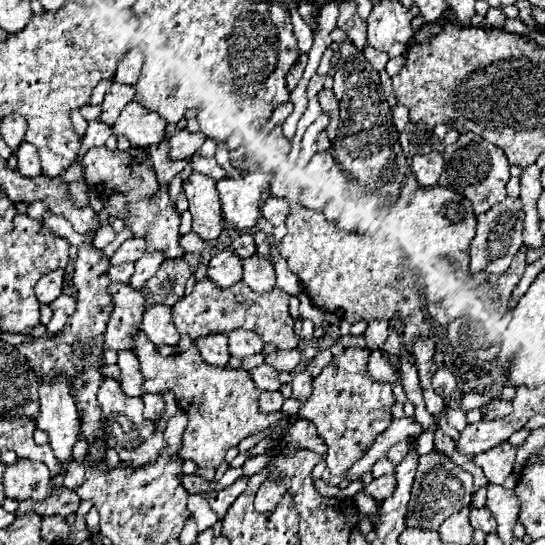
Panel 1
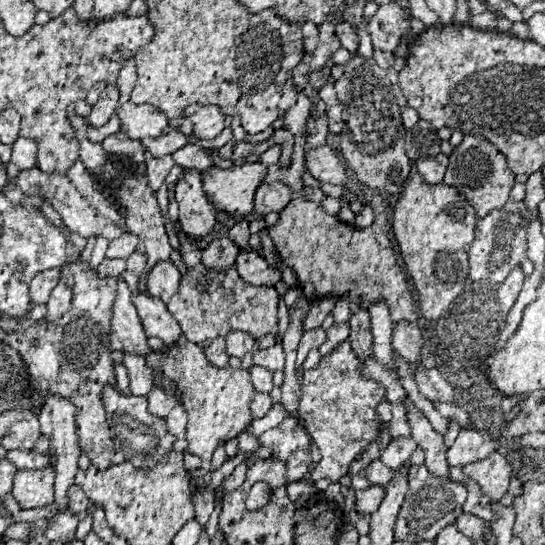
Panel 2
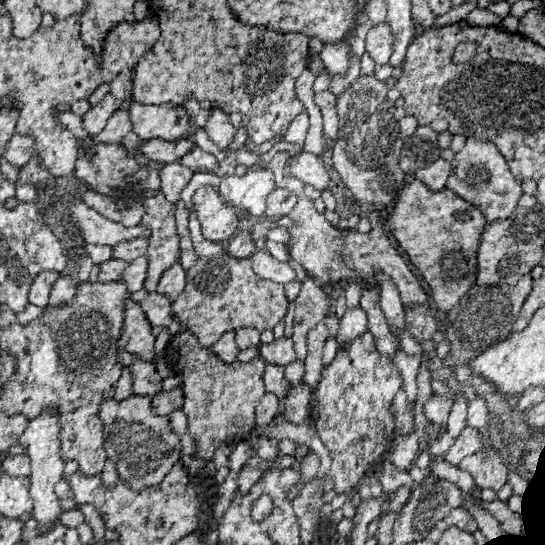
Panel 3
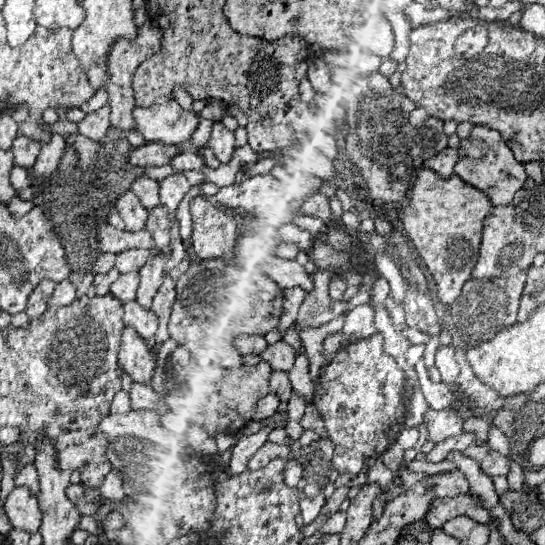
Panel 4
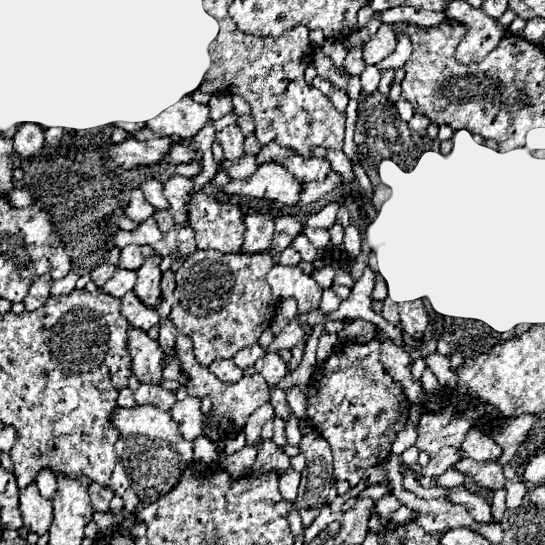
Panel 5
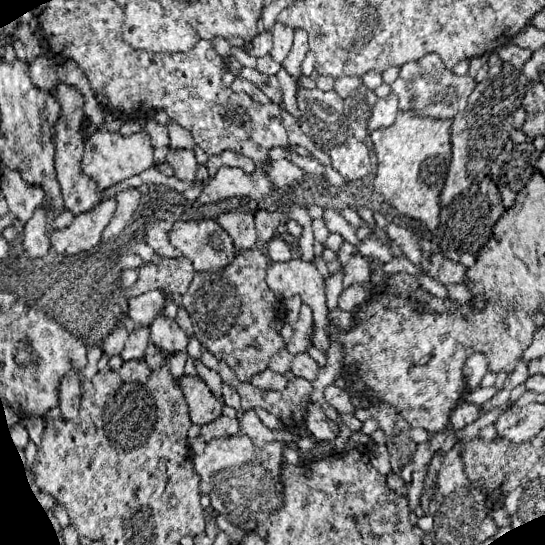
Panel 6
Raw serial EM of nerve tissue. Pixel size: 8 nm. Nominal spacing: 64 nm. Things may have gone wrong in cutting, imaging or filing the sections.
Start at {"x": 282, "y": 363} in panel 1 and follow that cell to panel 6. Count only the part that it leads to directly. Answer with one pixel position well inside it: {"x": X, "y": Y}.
{"x": 304, "y": 366}

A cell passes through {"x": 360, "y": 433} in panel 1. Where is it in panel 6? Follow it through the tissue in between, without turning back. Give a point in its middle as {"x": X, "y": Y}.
{"x": 406, "y": 360}

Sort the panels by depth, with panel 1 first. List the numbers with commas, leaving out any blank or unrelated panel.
1, 2, 3, 4, 5, 6

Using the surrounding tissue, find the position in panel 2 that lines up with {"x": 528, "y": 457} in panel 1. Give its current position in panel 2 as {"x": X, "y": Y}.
{"x": 522, "y": 466}

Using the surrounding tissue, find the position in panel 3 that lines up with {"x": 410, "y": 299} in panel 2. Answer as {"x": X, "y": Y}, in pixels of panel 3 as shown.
{"x": 420, "y": 295}

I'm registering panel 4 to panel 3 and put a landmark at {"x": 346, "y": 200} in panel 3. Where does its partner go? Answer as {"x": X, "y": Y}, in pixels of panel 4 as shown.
{"x": 360, "y": 194}

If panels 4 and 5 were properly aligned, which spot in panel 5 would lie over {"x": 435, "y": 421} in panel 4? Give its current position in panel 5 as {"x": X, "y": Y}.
{"x": 433, "y": 431}

